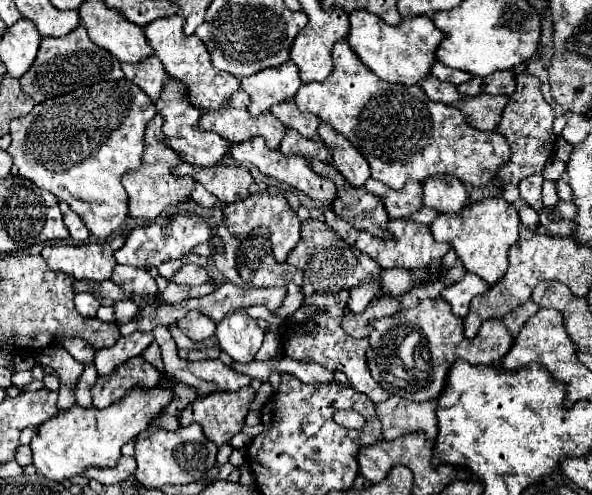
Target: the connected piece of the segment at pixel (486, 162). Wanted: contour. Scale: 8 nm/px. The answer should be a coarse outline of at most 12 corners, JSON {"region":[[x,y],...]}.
{"region":[[344,39],[294,101],[402,189],[482,187],[508,159],[418,85],[380,79]]}

